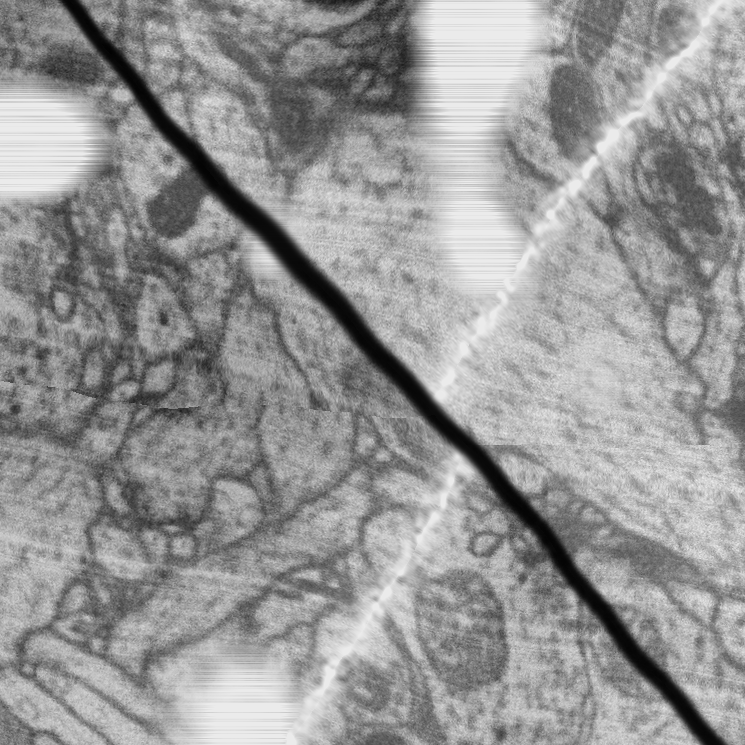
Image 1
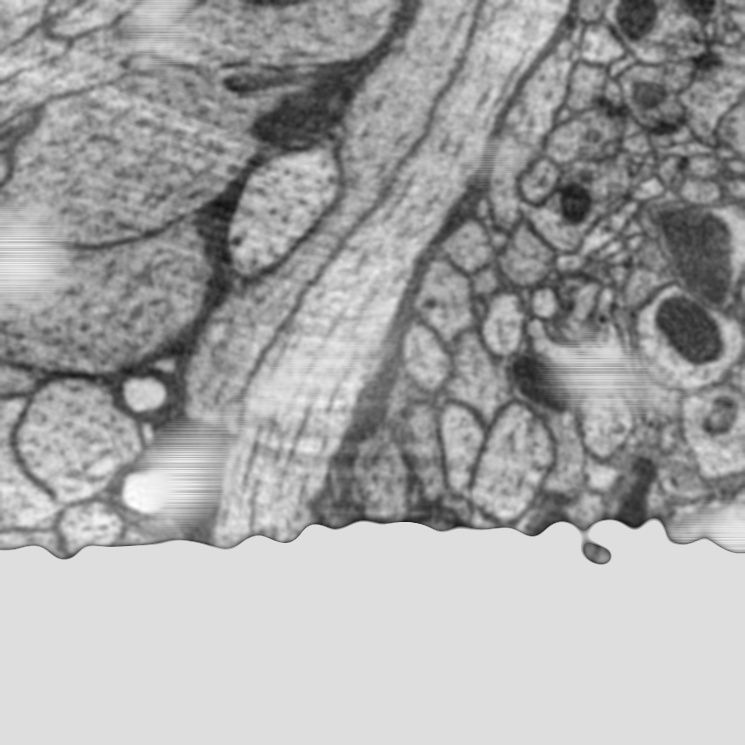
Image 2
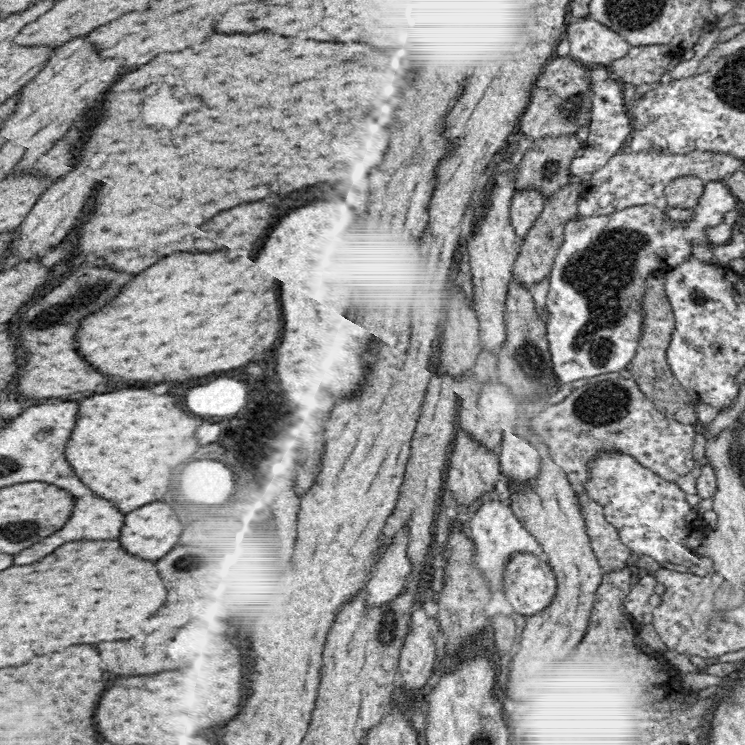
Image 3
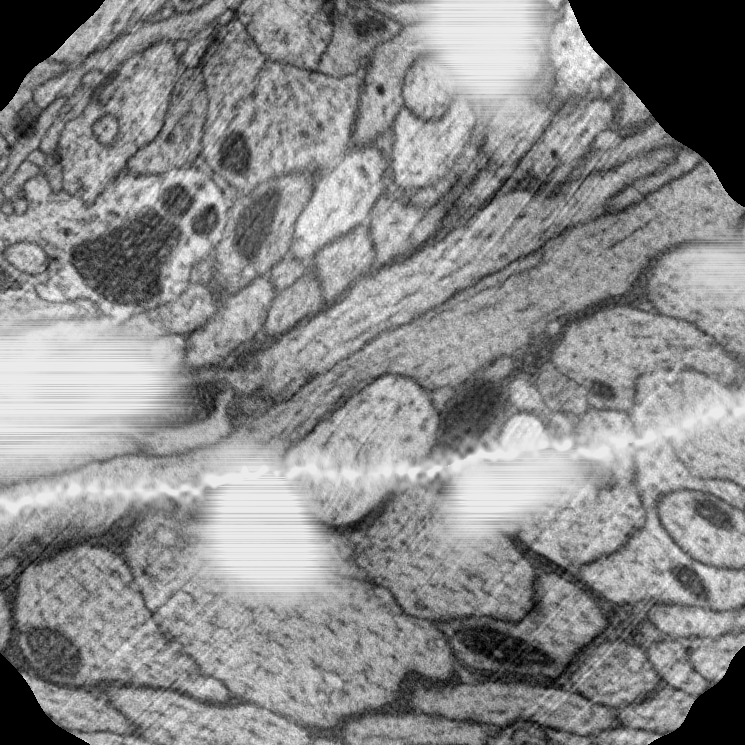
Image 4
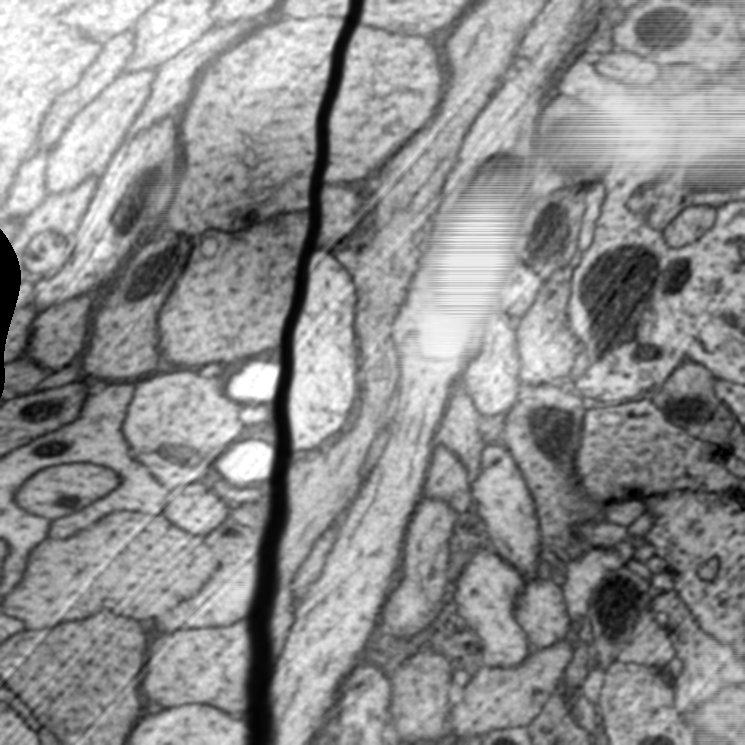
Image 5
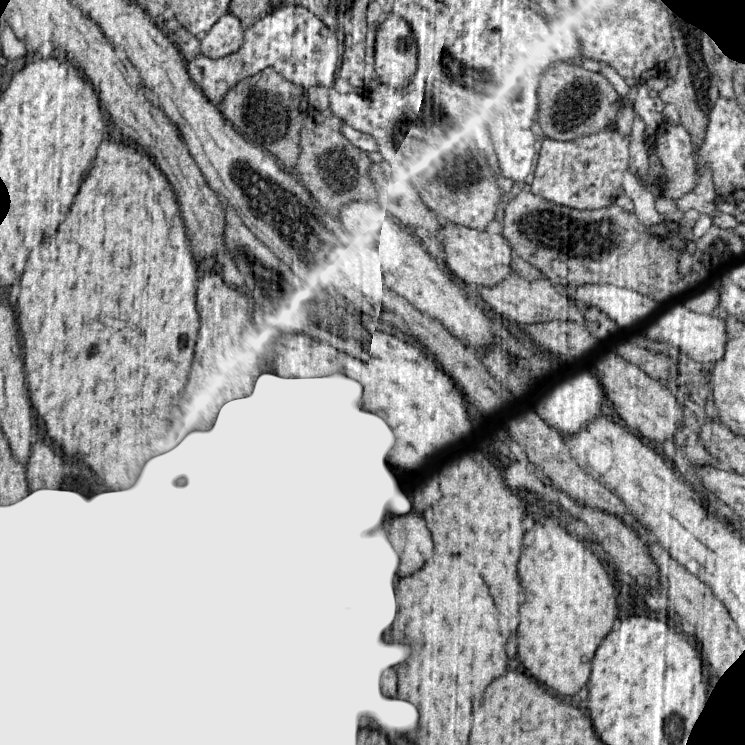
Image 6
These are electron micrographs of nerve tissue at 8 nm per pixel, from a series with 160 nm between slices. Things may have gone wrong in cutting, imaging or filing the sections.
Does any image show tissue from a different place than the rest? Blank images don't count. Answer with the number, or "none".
1

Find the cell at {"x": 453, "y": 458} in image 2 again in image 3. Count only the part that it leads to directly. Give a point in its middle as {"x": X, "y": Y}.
{"x": 497, "y": 534}

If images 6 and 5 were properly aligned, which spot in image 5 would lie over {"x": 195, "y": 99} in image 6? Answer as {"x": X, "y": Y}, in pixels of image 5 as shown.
{"x": 556, "y": 86}

